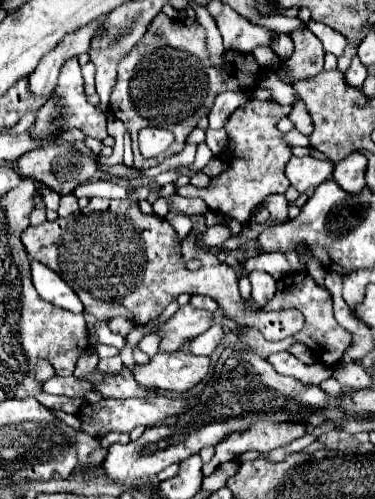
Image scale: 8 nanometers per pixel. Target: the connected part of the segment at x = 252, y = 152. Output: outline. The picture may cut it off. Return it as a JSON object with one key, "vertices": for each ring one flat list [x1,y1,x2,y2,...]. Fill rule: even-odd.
{"vertices":[[249,100,243,108,237,108,237,112,233,112,231,120,227,120,225,124,229,138,235,140,233,154,229,154,227,170,221,176,213,178,209,188,195,188,189,184,177,188,177,194,185,198,201,198,213,212,235,218,241,224,249,222,251,212,259,204,263,204,269,194,285,192,290,186,285,176,285,164,291,158,291,148,283,140,283,132,277,130,277,122,287,117,290,112,291,106,259,100]]}

